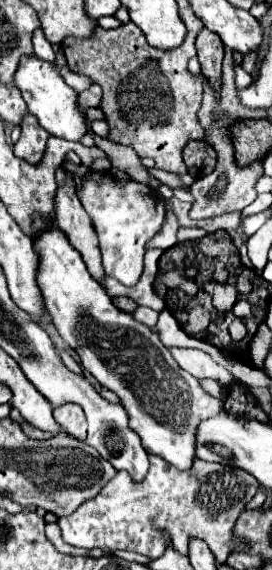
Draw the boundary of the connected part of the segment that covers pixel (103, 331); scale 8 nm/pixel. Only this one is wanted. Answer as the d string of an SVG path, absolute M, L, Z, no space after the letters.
M35 213L33 229L37 229L37 235L35 235L37 239L33 239L33 249L39 257L37 285L43 293L47 313L51 315L53 325L57 327L61 339L71 349L77 351L81 365L103 387L111 389L121 399L121 405L125 407L125 411L129 415L129 427L141 437L145 451L149 451L151 455L159 455L161 459L165 459L167 463L171 463L173 467L177 467L181 471L191 469L193 461L197 459L197 443L195 443L197 427L201 421L219 415L223 411L221 409L223 403L219 399L211 397L209 393L205 393L193 375L189 375L189 373L181 371L181 367L177 367L177 363L169 355L167 347L159 341L159 337L153 329L145 327L143 323L137 323L131 313L123 313L111 303L105 289L89 275L79 251L69 243L69 239L55 225L55 221L49 219L49 215Z

